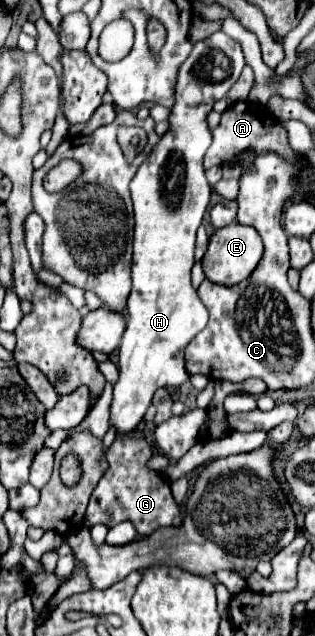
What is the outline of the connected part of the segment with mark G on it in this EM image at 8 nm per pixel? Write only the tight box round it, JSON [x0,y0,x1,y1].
[83,438,183,538]

